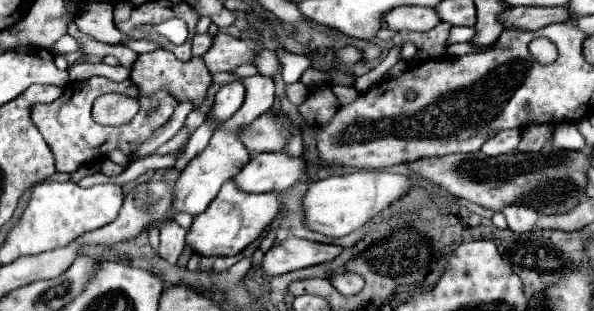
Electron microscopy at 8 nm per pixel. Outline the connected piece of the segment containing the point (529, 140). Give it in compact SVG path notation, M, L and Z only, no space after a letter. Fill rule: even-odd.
M544 124L544 126L528 126L524 128L524 136L522 142L518 144L518 150L514 152L526 152L526 154L538 154L546 142L552 138L552 130L554 126Z

